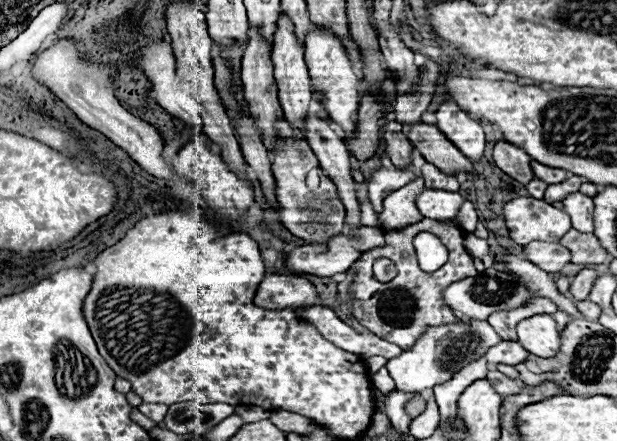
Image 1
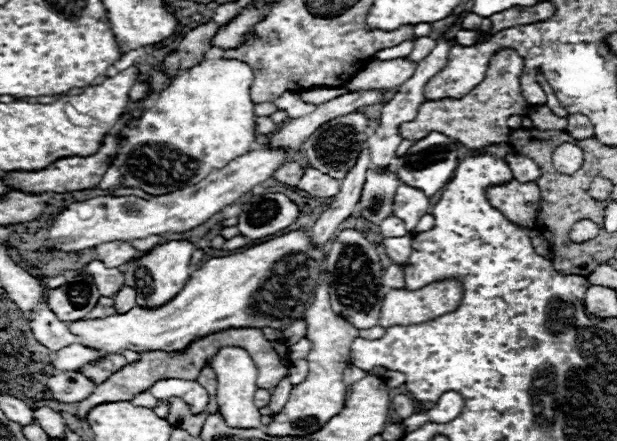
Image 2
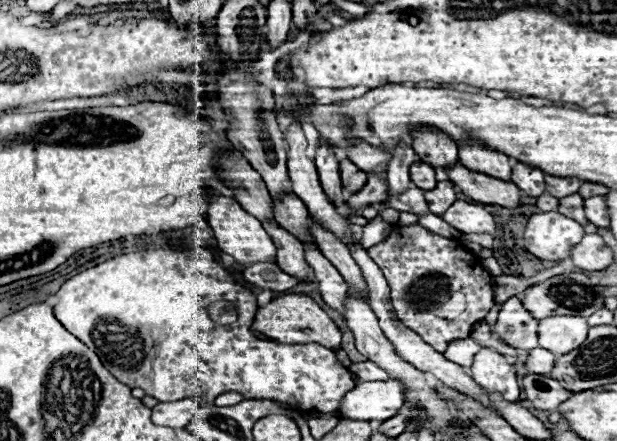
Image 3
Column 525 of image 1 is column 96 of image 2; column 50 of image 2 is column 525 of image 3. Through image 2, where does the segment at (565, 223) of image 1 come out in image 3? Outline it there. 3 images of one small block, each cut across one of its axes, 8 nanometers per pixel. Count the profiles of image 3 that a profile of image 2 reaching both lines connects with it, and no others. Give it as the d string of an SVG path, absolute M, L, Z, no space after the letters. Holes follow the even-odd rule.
M536 212L528 218L524 228L524 248L540 260L564 260L570 254L570 246L578 244L584 236L582 226L558 212Z

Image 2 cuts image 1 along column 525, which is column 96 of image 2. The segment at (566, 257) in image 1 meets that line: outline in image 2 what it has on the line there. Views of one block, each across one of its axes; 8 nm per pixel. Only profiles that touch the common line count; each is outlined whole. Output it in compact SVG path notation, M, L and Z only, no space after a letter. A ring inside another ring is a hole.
M116 240L94 246L98 260L102 260L108 268L118 268L134 258L140 256L140 252L130 244L130 242L122 242Z

